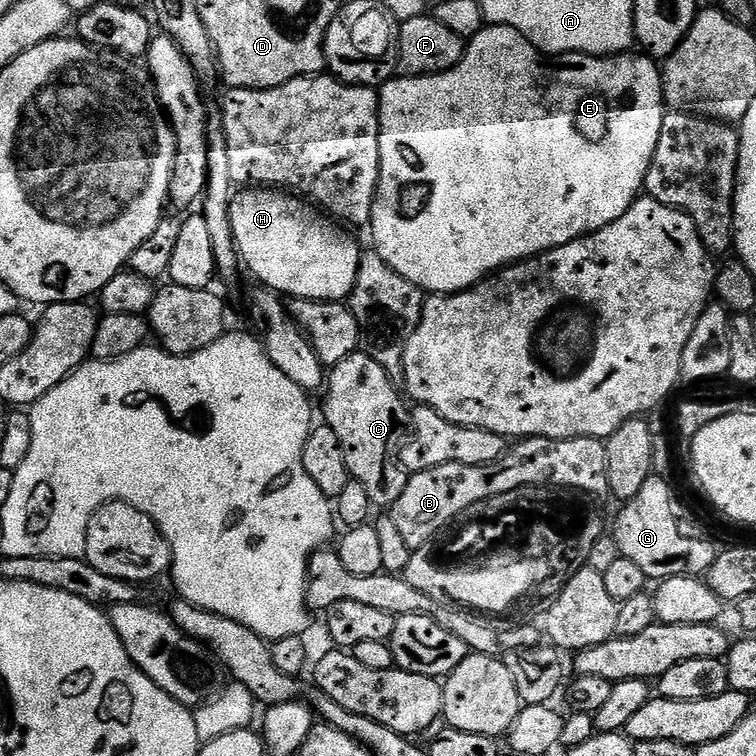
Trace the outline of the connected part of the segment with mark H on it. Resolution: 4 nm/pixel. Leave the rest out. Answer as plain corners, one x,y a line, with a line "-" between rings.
272,186
245,187
232,197
230,226
243,267
248,267
265,289
297,300
344,302
351,297
362,248
307,199

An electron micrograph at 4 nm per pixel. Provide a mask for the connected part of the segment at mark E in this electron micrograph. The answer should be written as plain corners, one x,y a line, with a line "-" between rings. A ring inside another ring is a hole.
488,24
477,36
471,37
471,39
467,41
464,57
450,70
435,72
433,76
409,76
404,74
401,75
401,80
392,80
384,89
381,87
378,92
380,97
380,181
376,187
376,197
374,198
372,218
370,221
372,240
376,243
373,244
374,251
376,251
393,270
398,274
402,274
402,278
414,282
418,287
423,288
425,293
451,294
454,292
463,292
471,288
472,285
480,283
480,281
485,279
489,274
495,273
505,266
511,266
529,258
539,257
541,254
549,252
551,248
560,248
563,244
580,240
584,236
591,236
593,232
610,226
610,222
622,218
622,214
626,214
626,210
630,210
630,206
641,195
644,187
644,179
650,170
650,162
654,158
654,150
658,146
658,138
662,134
662,122
664,121
666,111
661,65
647,54
639,54
640,56
632,55
633,54
585,56
583,52
570,52
567,54
556,54
549,58
547,55
541,54
521,32
514,30
508,24

